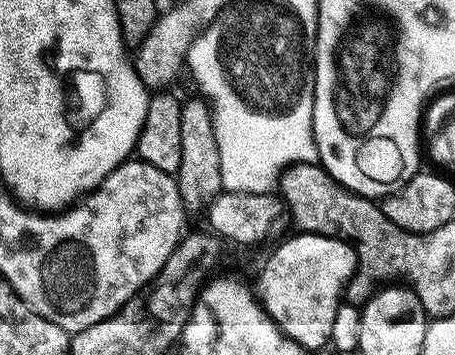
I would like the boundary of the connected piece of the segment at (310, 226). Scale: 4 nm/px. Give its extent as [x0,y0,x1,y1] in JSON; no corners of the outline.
[278,162,436,290]

